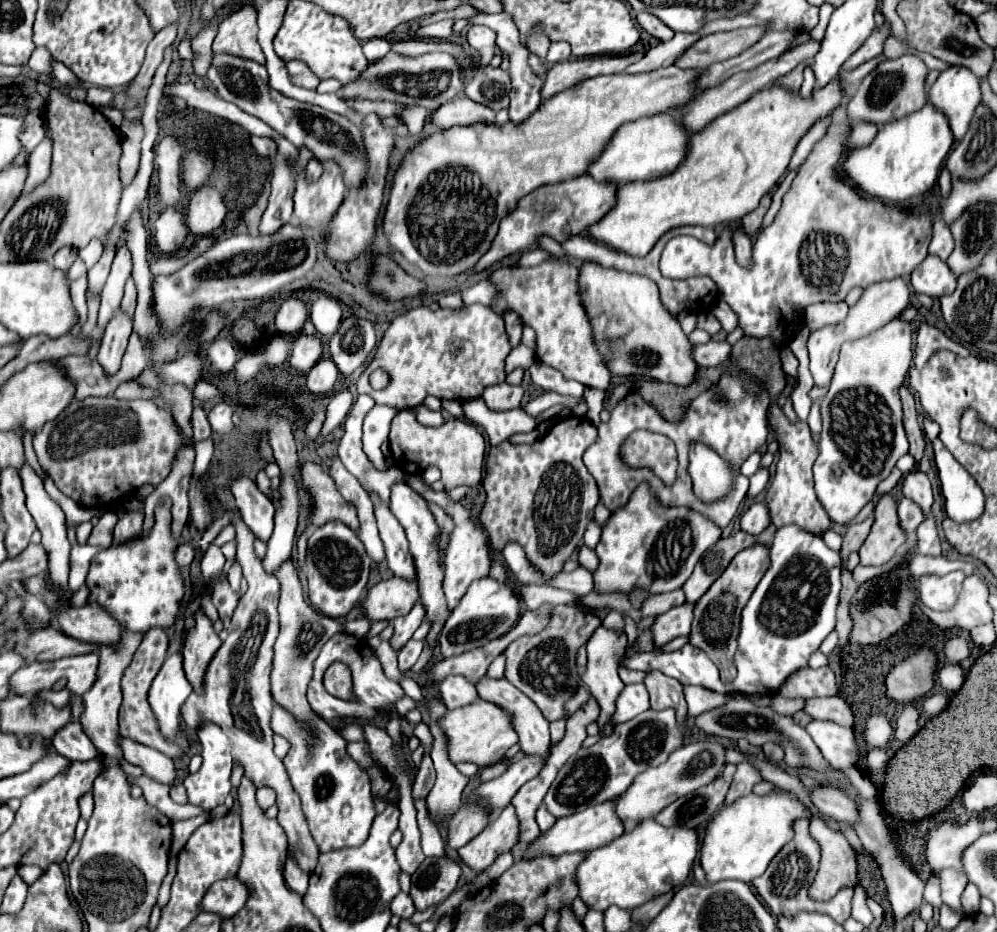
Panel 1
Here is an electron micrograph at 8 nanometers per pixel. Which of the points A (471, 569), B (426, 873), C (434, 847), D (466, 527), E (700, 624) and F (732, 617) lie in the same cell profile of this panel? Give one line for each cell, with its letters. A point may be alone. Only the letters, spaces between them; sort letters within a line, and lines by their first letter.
A D
B
C
E F

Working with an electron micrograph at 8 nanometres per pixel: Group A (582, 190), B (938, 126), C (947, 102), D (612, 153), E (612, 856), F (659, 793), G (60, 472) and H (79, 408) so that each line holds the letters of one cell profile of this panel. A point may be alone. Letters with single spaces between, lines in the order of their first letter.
A
B
C
D
E
F
G H

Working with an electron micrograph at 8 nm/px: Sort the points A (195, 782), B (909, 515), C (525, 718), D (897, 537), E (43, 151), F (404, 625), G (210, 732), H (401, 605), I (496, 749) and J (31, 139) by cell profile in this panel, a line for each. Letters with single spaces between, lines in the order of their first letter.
A G
B
C
D
E
F
H
I
J

